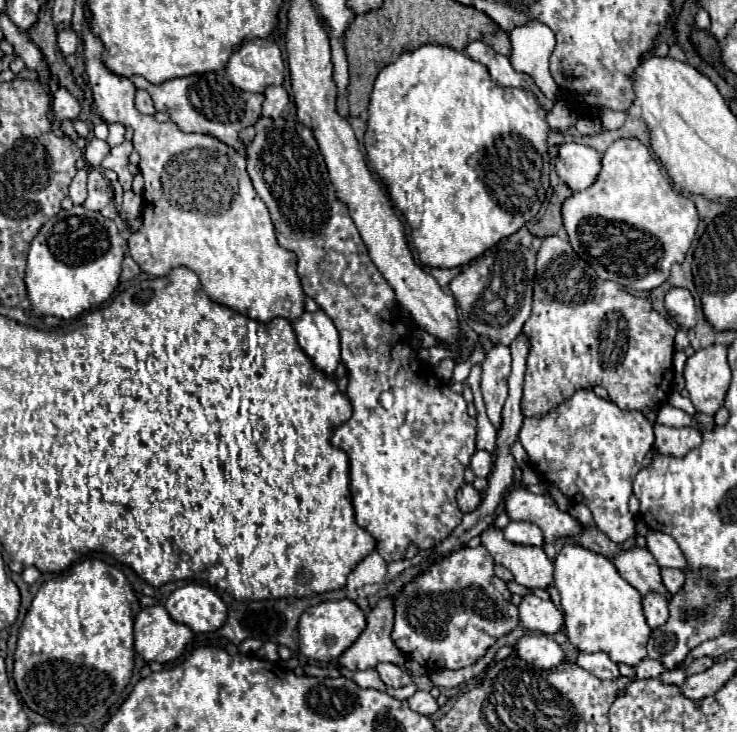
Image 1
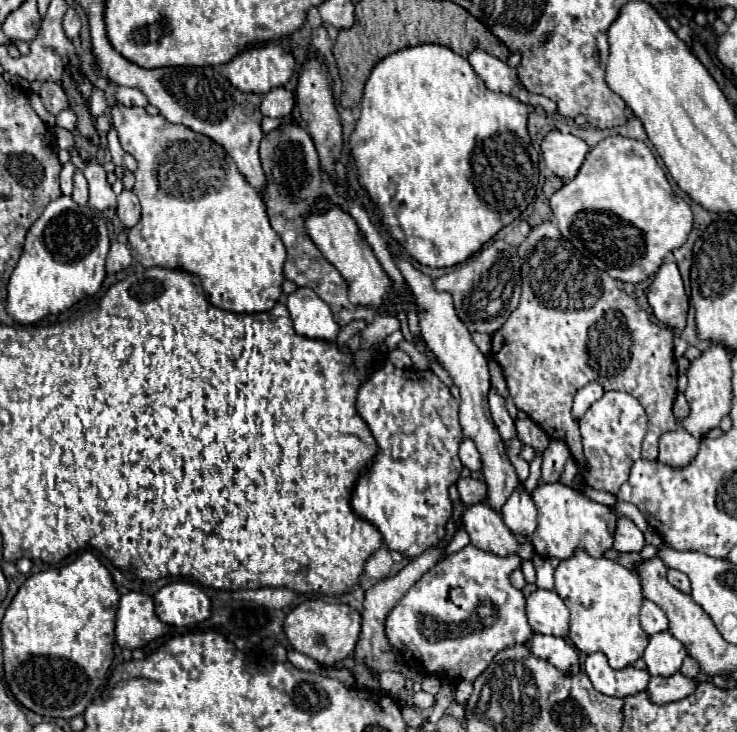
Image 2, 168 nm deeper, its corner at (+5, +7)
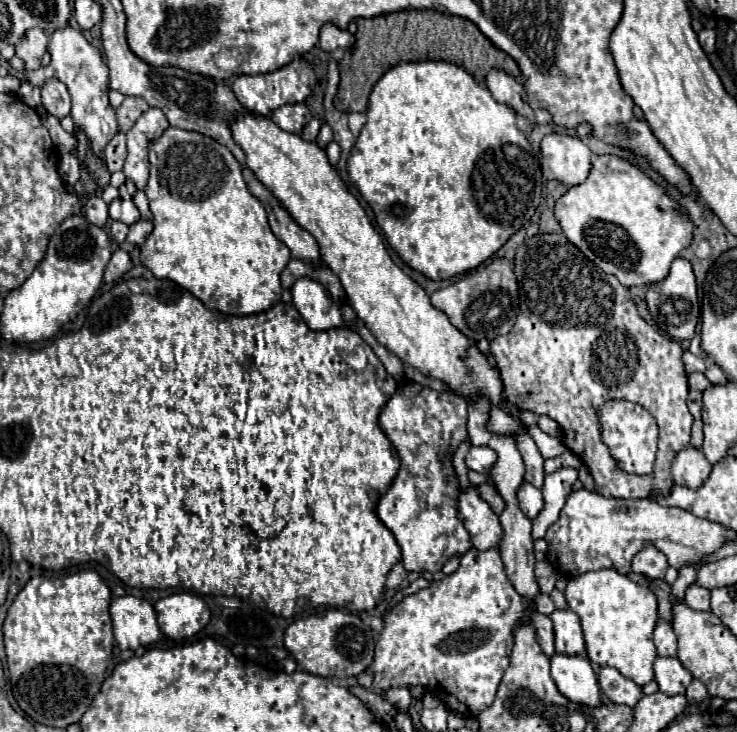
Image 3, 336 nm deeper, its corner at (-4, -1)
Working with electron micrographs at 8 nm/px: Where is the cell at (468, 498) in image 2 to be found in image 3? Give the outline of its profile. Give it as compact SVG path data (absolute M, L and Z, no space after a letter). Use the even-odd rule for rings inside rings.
M486 483L478 485L478 495L492 507L492 511L494 511L496 515L502 513L502 509L504 509L504 501L502 501L502 497L498 495L498 491L496 491L492 485L486 485Z

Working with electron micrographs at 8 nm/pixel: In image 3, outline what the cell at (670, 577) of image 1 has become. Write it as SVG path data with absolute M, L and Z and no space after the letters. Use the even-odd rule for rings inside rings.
M692 583L692 585L686 589L684 601L686 601L692 609L708 611L708 609L710 609L710 591L708 591L706 587L700 587L698 583Z

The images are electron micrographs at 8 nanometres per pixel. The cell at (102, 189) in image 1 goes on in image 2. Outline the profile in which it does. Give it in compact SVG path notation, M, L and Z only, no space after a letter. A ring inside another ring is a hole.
M69 149L69 153L71 153L71 163L87 177L87 181L89 181L89 205L93 207L93 209L97 209L97 211L103 211L103 209L115 209L117 207L117 195L113 193L113 189L111 189L111 185L107 183L107 179L105 179L105 171L103 171L103 167L101 165L97 165L97 163L85 163L81 157L79 157L79 153L77 153L77 149Z

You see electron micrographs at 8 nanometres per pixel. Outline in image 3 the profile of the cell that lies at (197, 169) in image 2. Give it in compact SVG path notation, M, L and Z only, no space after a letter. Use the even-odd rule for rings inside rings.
M168 127L158 139L150 141L148 143L148 155L150 155L150 179L148 179L148 185L146 185L146 197L150 201L150 211L154 215L154 231L152 231L152 235L148 235L146 243L140 247L142 265L146 265L154 273L154 277L170 279L170 281L178 283L180 287L184 287L192 295L196 295L208 309L218 309L218 311L222 311L226 315L254 315L254 313L268 311L270 307L274 307L280 301L280 295L282 295L280 273L290 261L290 251L270 231L270 225L268 225L268 219L266 219L266 209L248 191L248 187L246 187L246 183L242 179L242 169L240 169L238 161L234 159L234 155L224 145L216 143L214 139L210 139L210 137L202 135L202 133L184 131L184 129L176 129L176 127Z

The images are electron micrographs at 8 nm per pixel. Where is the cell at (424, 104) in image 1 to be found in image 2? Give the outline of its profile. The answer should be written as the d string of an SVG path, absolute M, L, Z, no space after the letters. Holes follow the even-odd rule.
M429 43L429 45L407 47L407 49L401 49L389 57L385 57L383 61L379 61L373 67L373 71L365 83L365 91L363 91L361 117L349 139L349 153L357 167L359 183L363 185L363 189L367 191L367 195L377 206L380 222L391 233L391 237L395 241L399 241L401 247L415 261L419 261L421 265L427 265L427 267L453 267L457 263L463 263L475 251L479 251L479 247L485 245L499 229L503 229L505 225L515 221L527 209L527 205L535 197L535 187L537 187L537 179L539 179L539 169L531 161L529 151L527 151L531 145L529 135L527 135L527 115L529 115L527 105L519 103L511 95L489 91L485 87L485 83L475 75L469 61L461 55L455 55L449 47L443 47L443 45Z

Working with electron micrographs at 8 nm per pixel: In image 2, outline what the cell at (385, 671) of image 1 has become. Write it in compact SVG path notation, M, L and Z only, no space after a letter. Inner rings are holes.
M383 671L379 675L379 683L381 683L383 693L393 697L393 695L397 695L405 687L405 677L401 673L395 673L395 671Z

